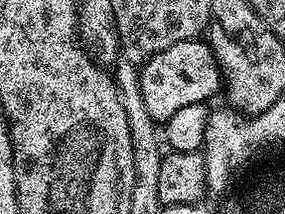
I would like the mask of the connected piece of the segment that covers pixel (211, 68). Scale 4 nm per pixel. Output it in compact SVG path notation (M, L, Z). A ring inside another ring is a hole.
M203 38L178 41L178 45L170 45L170 49L154 53L154 57L145 61L138 72L143 104L157 125L167 123L174 113L178 113L178 109L186 105L208 103L222 91L220 66L211 45Z

